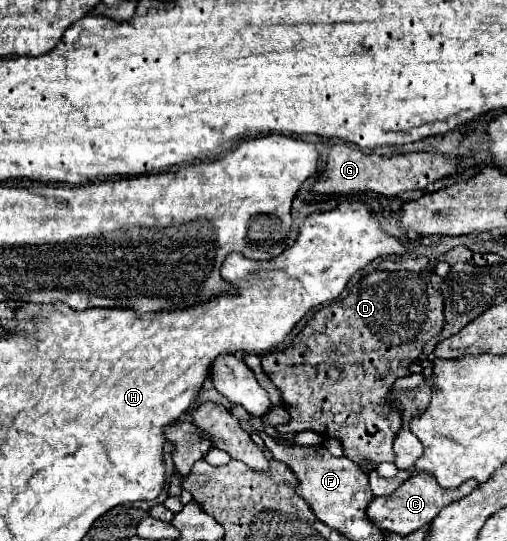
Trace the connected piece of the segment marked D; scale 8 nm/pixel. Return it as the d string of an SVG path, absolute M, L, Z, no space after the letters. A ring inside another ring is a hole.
M428 270L372 272L354 284L344 298L322 308L286 350L262 354L262 368L272 384L282 392L284 408L290 414L288 426L278 430L312 430L326 438L338 438L342 442L344 456L358 466L362 466L362 460L394 462L392 444L402 426L402 416L396 408L392 408L390 392L398 378L410 374L408 366L422 356L424 344L438 336L444 326L440 282L442 278Z

